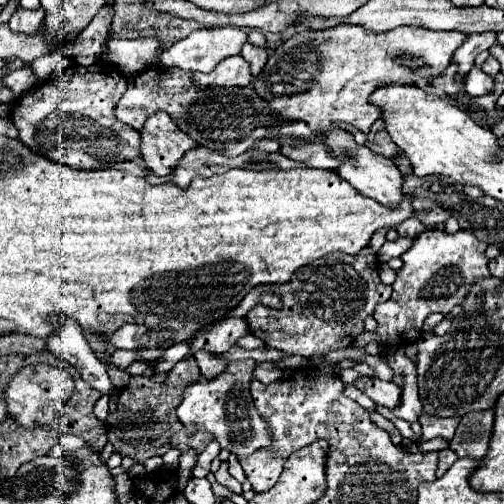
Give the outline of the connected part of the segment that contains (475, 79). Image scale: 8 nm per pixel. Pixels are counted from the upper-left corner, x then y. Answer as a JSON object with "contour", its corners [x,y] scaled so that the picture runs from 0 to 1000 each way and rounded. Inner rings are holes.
{"contour":[[[938,133],[931,141],[931,149],[923,153],[923,177],[935,192],[950,192],[950,188],[966,188],[978,177],[978,157],[954,141],[954,133]]]}

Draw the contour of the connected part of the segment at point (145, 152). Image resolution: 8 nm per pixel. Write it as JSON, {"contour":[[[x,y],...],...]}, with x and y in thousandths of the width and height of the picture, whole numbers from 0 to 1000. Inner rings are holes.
{"contour":[[[327,220],[300,228],[280,256],[280,312],[312,351],[331,351],[391,284],[375,276]]]}

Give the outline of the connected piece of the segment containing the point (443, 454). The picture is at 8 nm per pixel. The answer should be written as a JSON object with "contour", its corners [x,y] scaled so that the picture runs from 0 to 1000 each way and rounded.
{"contour":[[[879,891],[871,895],[871,931],[867,931],[867,946],[879,946],[887,938],[887,931],[907,915],[907,903],[895,891]]]}

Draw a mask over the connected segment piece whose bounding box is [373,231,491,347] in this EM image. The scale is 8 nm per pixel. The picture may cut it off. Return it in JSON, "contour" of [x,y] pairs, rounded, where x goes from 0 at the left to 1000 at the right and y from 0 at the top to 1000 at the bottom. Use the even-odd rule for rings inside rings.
{"contour":[[[839,458],[827,466],[819,490],[796,506],[800,534],[788,538],[780,562],[780,585],[772,597],[744,609],[744,661],[756,665],[756,685],[808,688],[835,669],[835,649],[855,621],[891,621],[903,605],[915,605],[935,565],[950,550],[970,550],[966,534],[966,486],[938,470],[935,458],[907,458],[899,466],[883,458]]]}

